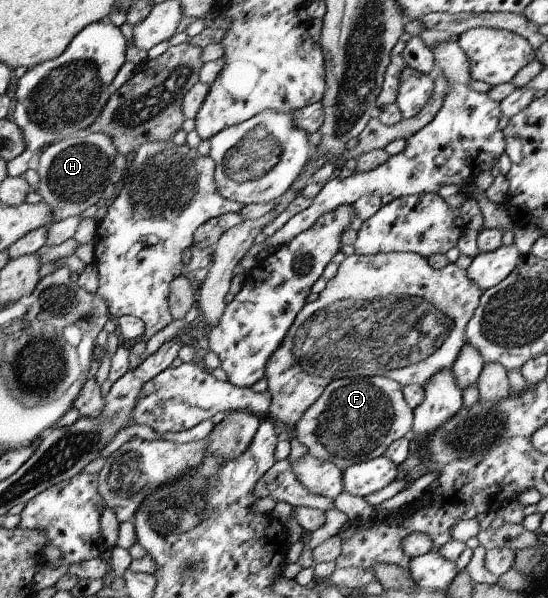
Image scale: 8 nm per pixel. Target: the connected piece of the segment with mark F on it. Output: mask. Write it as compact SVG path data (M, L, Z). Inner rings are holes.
M388 377L341 378L329 382L323 393L296 423L296 439L318 460L332 461L342 471L350 465L383 456L394 441L410 435L414 409L405 401L402 385Z

